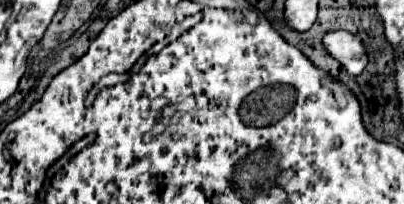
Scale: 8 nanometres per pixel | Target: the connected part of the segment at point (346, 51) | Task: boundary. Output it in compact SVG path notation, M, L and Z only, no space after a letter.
M337 30L337 32L327 32L323 36L323 48L333 56L351 76L359 76L363 68L367 66L367 54L357 36L353 36L347 30Z

